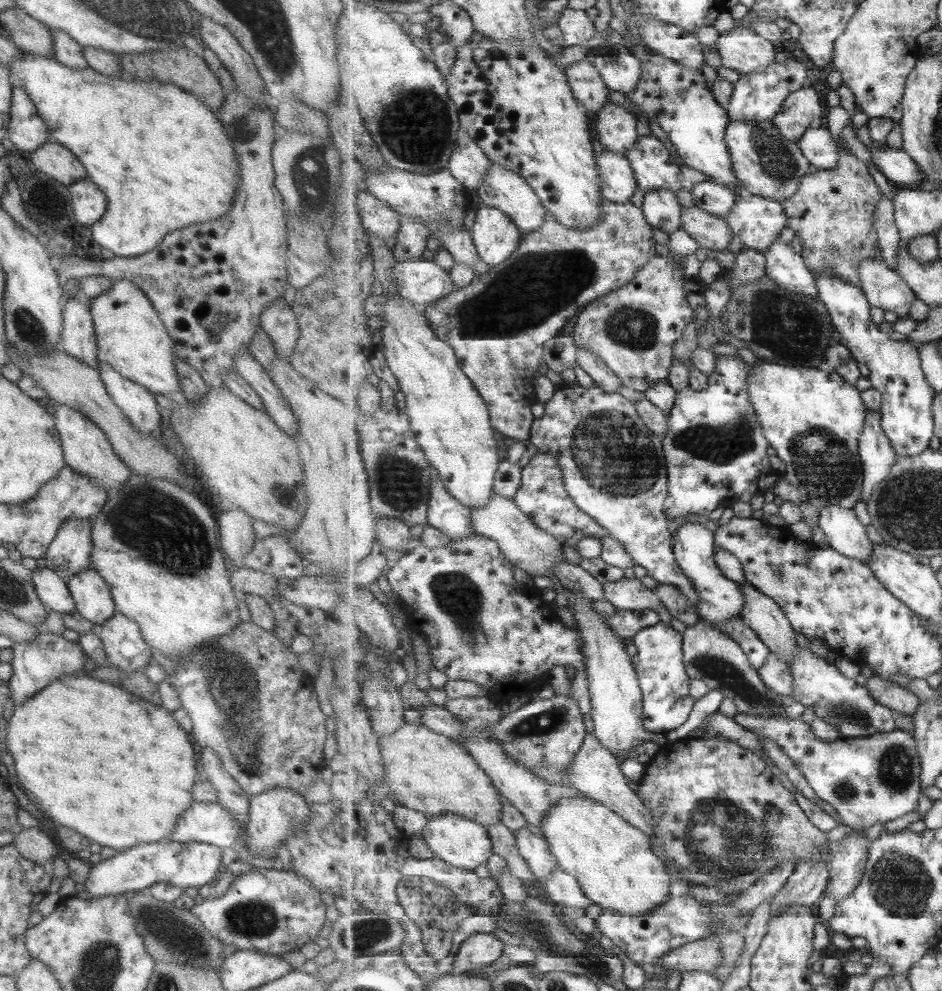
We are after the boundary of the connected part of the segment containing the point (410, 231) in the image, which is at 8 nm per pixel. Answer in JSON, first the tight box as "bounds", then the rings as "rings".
{"bounds":[393,216,431,262],"rings":[[[401,216],[401,224],[393,248],[396,260],[403,262],[423,259],[427,250],[427,240],[431,236],[429,227],[417,217]]]}

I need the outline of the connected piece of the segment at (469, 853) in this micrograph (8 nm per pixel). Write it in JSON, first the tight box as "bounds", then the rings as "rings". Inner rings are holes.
{"bounds":[421,814,495,871],"rings":[[[460,814],[430,817],[429,824],[421,832],[421,837],[436,857],[442,858],[453,866],[471,871],[485,864],[495,854],[494,842],[488,828]]]}

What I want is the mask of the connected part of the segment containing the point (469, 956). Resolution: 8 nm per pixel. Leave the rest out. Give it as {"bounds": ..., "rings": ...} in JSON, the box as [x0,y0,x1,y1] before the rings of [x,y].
{"bounds":[455,933,505,973],"rings":[[[475,933],[469,936],[455,960],[455,973],[469,973],[499,960],[505,953],[505,942],[499,940],[499,933]]]}

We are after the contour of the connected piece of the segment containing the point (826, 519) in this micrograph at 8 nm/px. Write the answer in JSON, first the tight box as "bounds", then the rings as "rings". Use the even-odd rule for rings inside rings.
{"bounds":[819,506,875,564],"rings":[[[828,506],[819,510],[820,528],[827,537],[829,546],[849,558],[868,564],[875,551],[875,544],[871,538],[867,538],[867,528],[859,522],[857,512],[840,506]]]}

